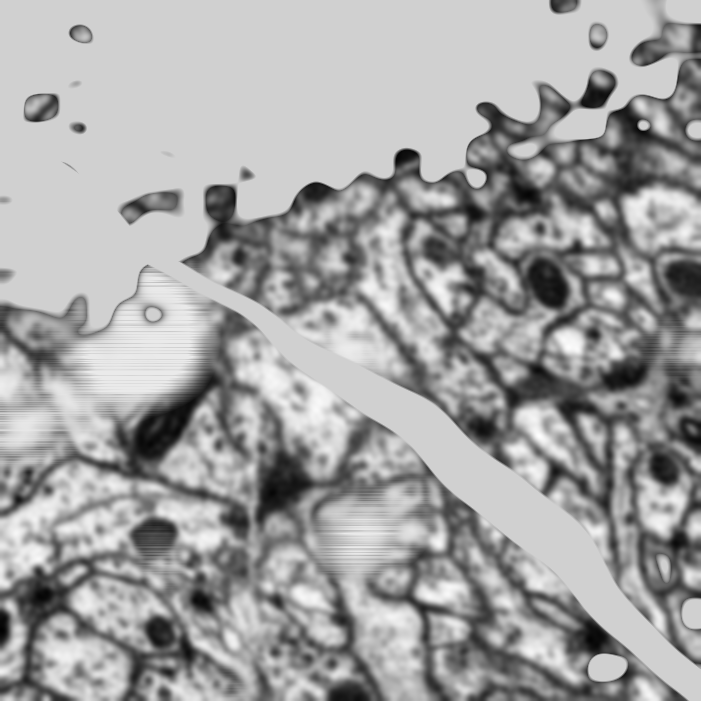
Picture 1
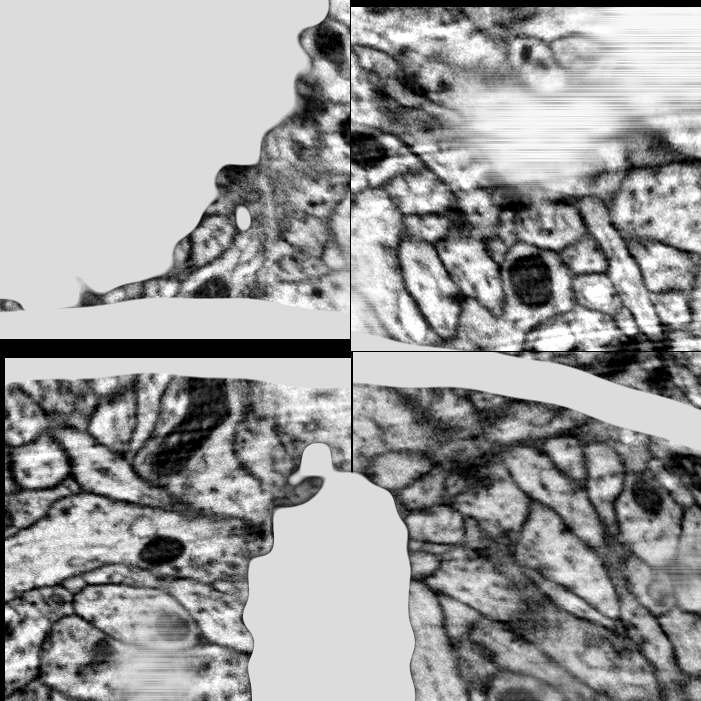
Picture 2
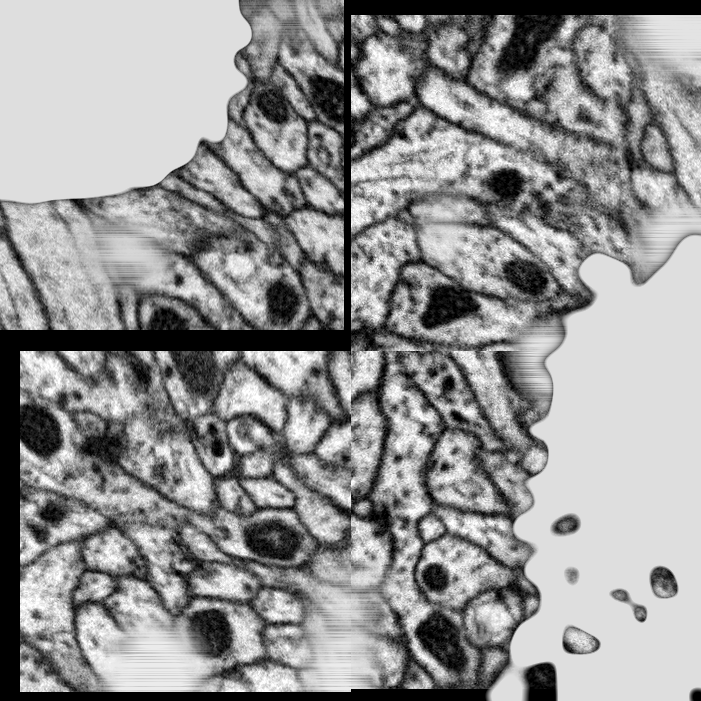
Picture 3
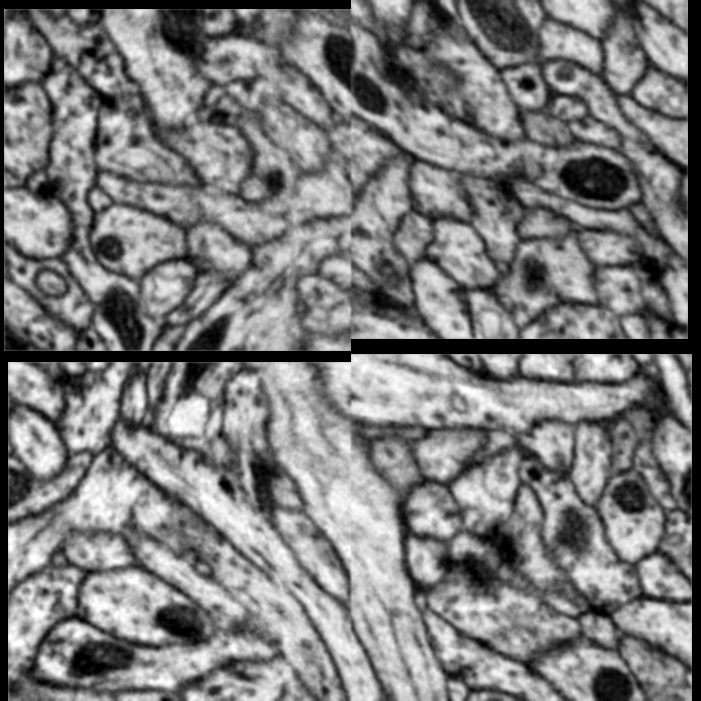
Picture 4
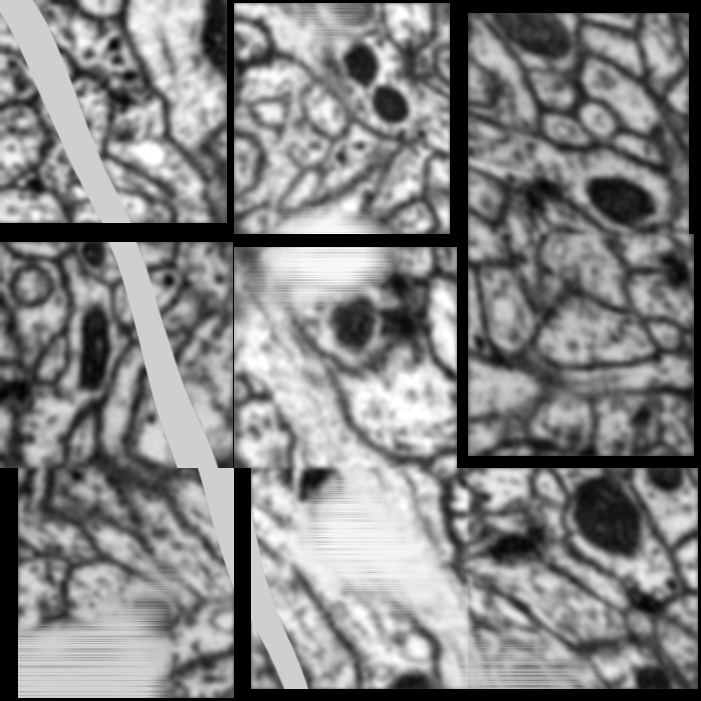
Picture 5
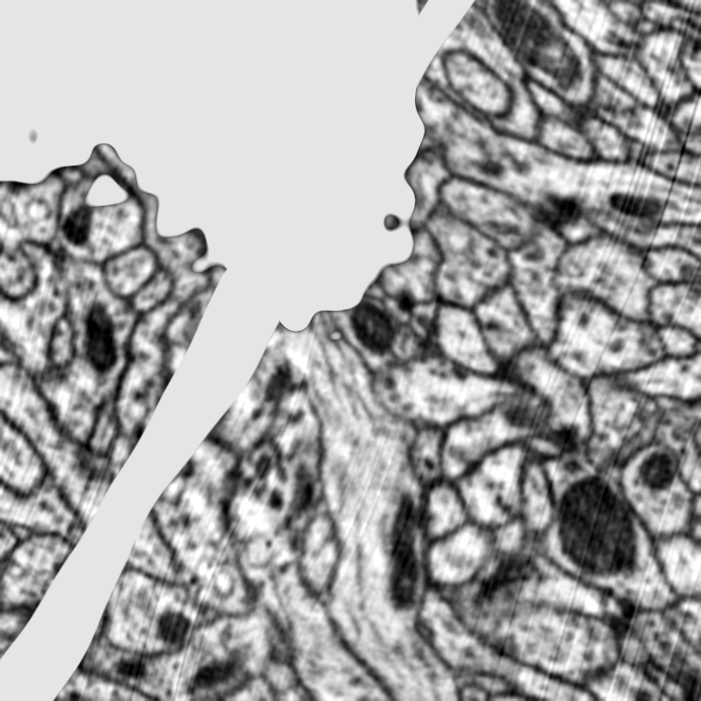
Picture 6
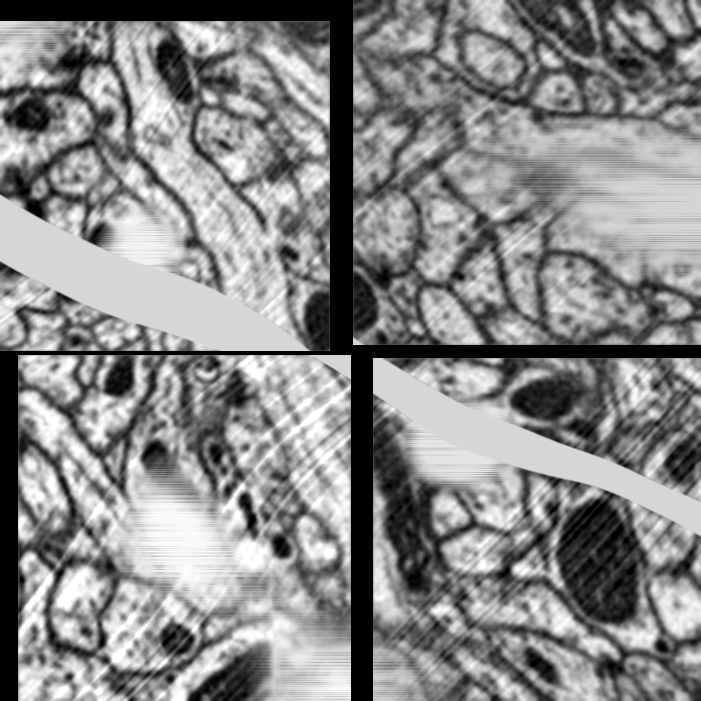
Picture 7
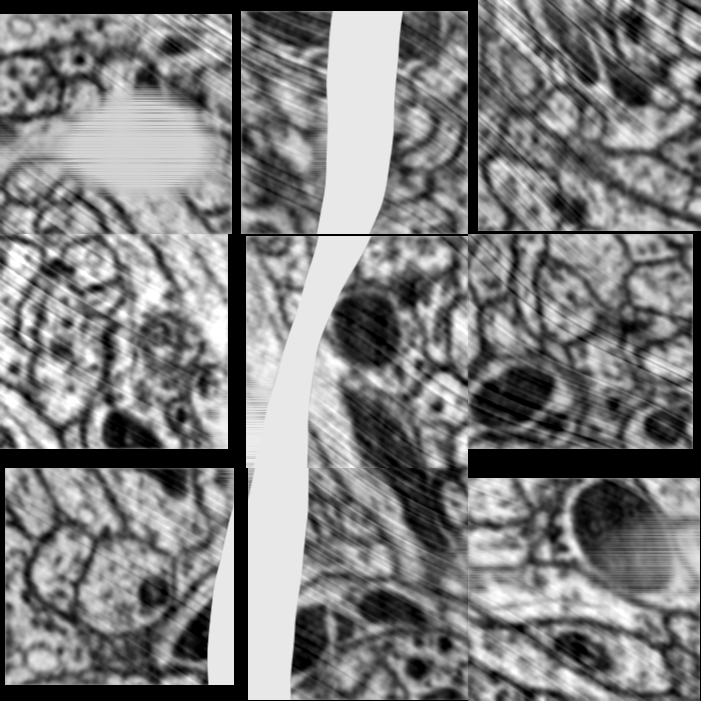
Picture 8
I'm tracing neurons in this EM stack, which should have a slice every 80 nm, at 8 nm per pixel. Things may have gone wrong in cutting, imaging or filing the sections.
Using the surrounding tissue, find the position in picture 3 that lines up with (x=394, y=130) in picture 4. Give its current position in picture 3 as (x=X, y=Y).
(x=88, y=499)

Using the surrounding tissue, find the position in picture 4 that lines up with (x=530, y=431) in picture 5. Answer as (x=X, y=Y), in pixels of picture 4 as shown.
(x=519, y=441)

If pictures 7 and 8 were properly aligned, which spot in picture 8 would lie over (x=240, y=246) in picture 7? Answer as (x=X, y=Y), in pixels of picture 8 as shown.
(x=193, y=243)

